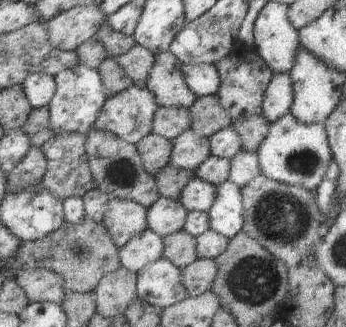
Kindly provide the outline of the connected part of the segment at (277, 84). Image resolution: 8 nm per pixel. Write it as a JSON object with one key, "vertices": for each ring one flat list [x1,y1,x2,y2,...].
{"vertices":[[273,73,272,81,268,83,263,97,262,115,270,123,278,121,283,115,291,111,292,103,291,77,286,73]]}

